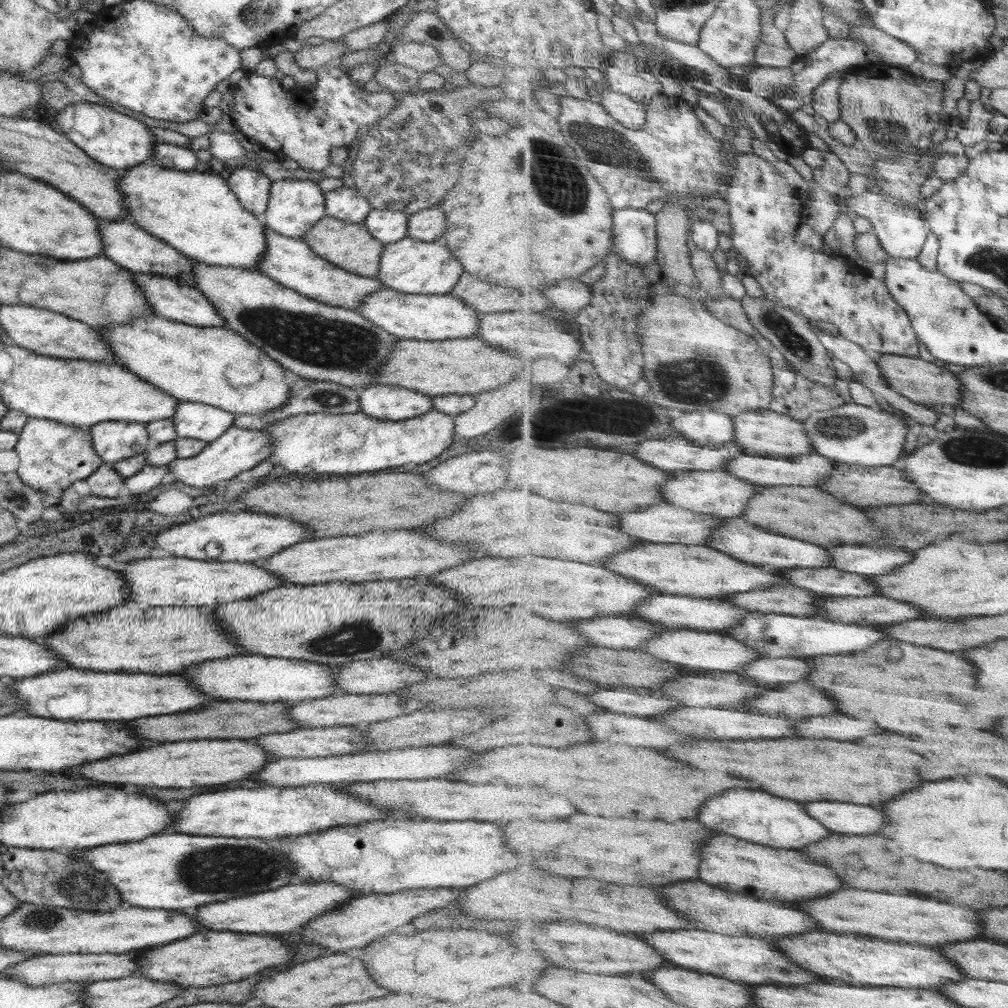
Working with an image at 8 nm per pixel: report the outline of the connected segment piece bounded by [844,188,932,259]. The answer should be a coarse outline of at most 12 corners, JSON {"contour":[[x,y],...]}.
{"contour":[[871,188],[845,201],[893,257],[918,259],[925,209]]}

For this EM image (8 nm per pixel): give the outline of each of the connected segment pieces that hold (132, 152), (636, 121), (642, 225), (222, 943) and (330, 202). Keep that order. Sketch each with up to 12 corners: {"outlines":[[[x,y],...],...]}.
{"outlines":[[[77,99],[53,125],[116,170],[153,158],[142,121]],[[605,91],[602,105],[626,127],[642,129],[648,103]],[[615,210],[614,251],[635,265],[657,262],[658,216]],[[199,932],[143,949],[138,976],[209,987],[284,966],[296,946]],[[354,188],[324,193],[326,215],[363,223],[370,203]]]}

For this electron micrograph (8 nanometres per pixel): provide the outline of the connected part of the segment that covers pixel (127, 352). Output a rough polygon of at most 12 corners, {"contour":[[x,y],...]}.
{"contour":[[100,326],[120,366],[232,414],[288,402],[286,369],[230,328]]}

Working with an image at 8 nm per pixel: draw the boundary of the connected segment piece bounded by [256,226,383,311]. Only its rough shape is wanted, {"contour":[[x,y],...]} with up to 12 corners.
{"contour":[[264,228],[257,270],[305,297],[356,311],[383,288]]}

